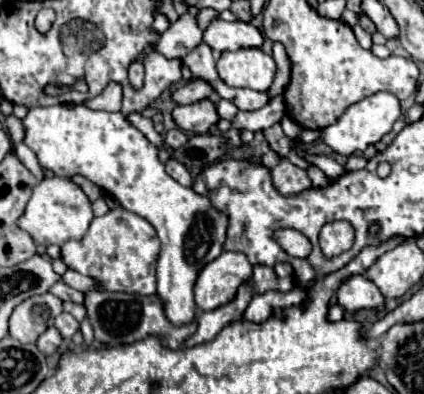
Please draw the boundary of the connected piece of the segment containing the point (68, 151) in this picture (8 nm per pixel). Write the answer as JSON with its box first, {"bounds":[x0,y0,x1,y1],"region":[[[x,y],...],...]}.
{"bounds":[23,105,227,323],"region":[[[51,105],[31,107],[23,119],[23,143],[35,151],[43,169],[59,177],[83,175],[113,195],[123,209],[147,219],[159,239],[161,253],[157,261],[157,295],[165,303],[165,315],[171,323],[191,323],[195,317],[193,283],[197,273],[223,253],[227,239],[227,215],[219,213],[209,197],[199,195],[193,187],[179,185],[157,157],[157,147],[131,127],[121,113],[93,111],[85,105]]]}

